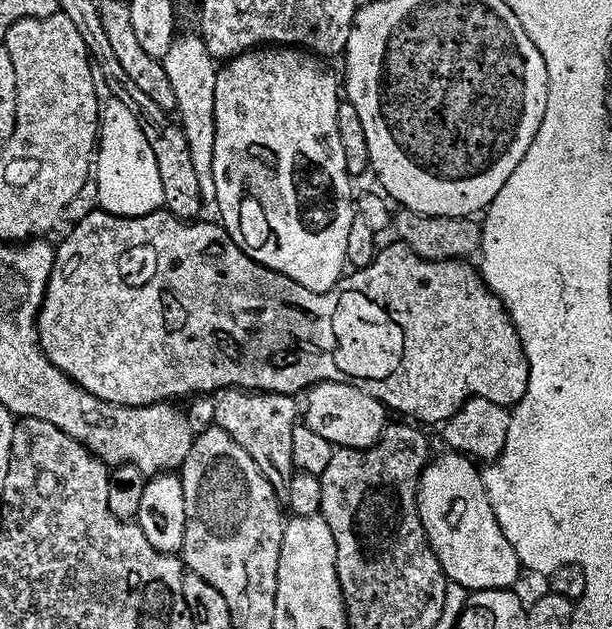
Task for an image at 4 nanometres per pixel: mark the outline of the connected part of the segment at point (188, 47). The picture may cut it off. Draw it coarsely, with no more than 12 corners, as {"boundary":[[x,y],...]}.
{"boundary":[[201,35],[164,61],[191,144],[201,203],[217,205],[219,65]]}

